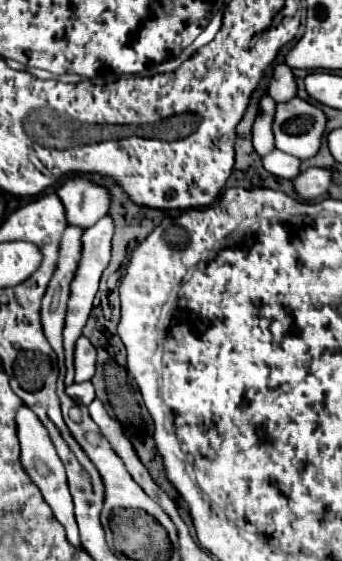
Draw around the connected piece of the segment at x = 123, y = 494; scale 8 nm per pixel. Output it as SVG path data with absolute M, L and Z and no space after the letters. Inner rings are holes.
M82 421L80 427L68 427L72 437L80 443L80 447L84 449L84 453L90 457L90 461L96 465L96 469L102 475L102 483L104 483L104 491L106 491L106 499L104 499L104 515L108 517L108 513L116 511L116 509L144 509L148 515L152 515L154 519L170 519L144 491L142 487L132 479L132 475L124 469L124 463L120 461L120 457L112 451L112 447L104 441L104 437L100 435L100 431L96 429L94 421Z

